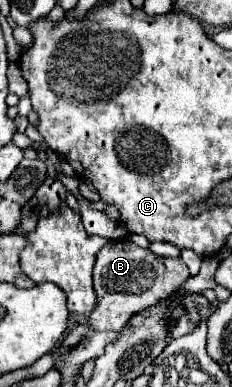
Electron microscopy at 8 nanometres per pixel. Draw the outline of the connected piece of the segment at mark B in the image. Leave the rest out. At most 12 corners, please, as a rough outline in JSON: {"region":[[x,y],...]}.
{"region":[[111,240],[93,268],[97,308],[71,322],[121,332],[189,270]]}

